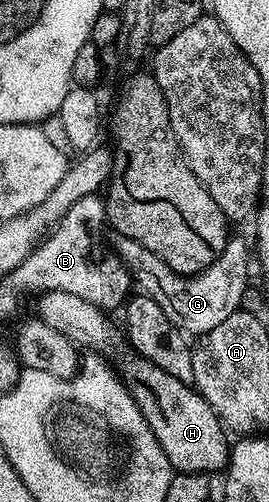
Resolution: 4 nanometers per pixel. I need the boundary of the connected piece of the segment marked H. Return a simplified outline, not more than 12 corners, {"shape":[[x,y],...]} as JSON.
{"shape":[[47,292],[40,318],[119,364],[171,468],[215,474],[232,444],[187,381],[137,355],[99,305]]}

